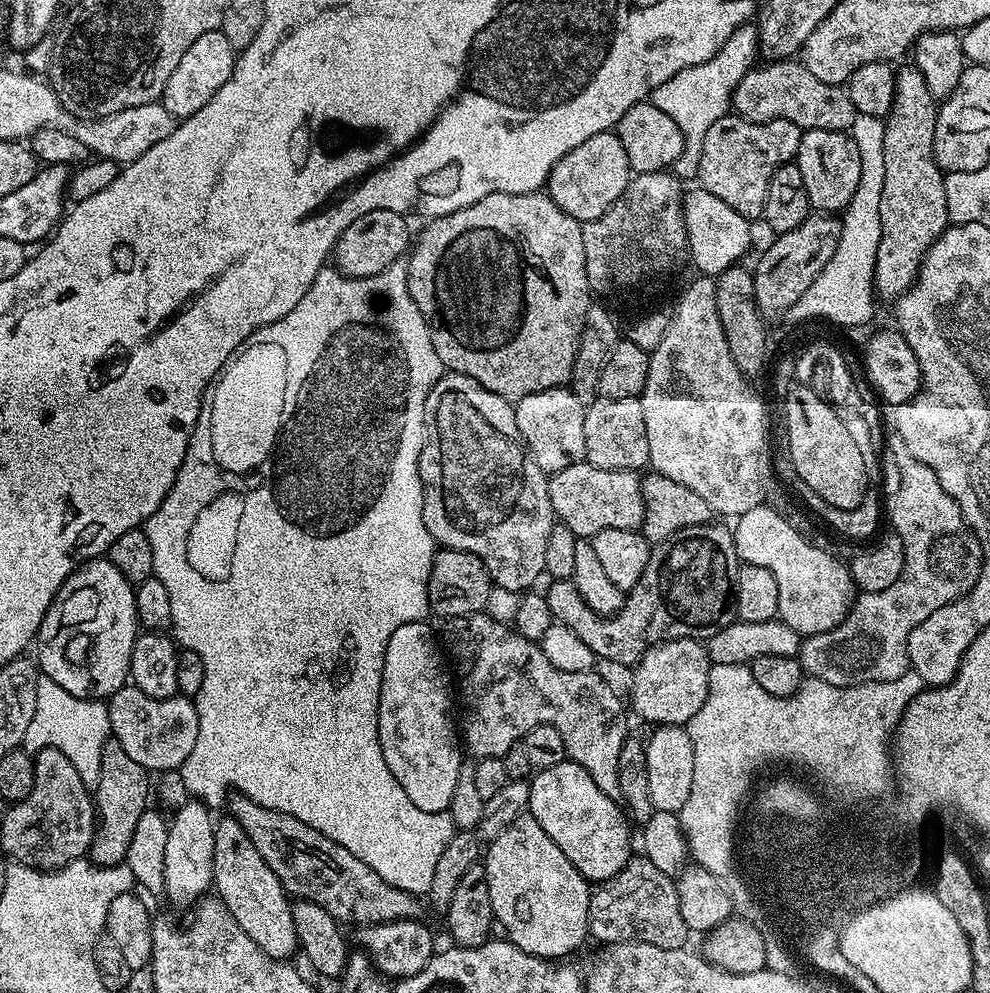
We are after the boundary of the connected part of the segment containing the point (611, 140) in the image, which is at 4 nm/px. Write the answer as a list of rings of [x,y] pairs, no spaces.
[[[615,131],[594,134],[594,138],[586,138],[582,146],[574,146],[570,154],[566,154],[550,170],[546,185],[547,195],[566,214],[575,220],[587,222],[606,214],[614,202],[626,190],[630,179],[630,169],[626,150],[622,150],[622,142]]]

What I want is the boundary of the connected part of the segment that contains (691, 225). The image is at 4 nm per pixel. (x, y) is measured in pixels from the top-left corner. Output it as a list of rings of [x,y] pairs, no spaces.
[[[696,186],[684,193],[684,225],[688,231],[688,252],[701,276],[718,277],[727,268],[737,267],[752,244],[753,225],[742,214],[730,210],[722,198],[714,198],[705,188]]]

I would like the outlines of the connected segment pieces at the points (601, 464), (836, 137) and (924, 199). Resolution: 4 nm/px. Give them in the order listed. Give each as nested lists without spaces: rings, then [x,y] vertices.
[[[600,396],[584,409],[586,422],[586,450],[584,460],[595,468],[636,472],[649,467],[650,446],[646,446],[646,422],[642,419],[642,402],[639,398],[610,398]]]
[[[807,129],[800,137],[800,145],[796,151],[795,164],[802,170],[802,182],[806,182],[806,194],[809,205],[820,214],[840,214],[854,198],[854,190],[858,190],[858,178],[862,174],[862,162],[858,162],[858,146],[854,146],[848,132],[834,130]]]
[[[914,66],[904,69],[901,67],[896,74],[896,85],[892,91],[892,108],[884,120],[882,138],[882,158],[886,162],[886,178],[882,182],[880,203],[882,238],[878,238],[878,258],[874,262],[876,295],[881,301],[895,302],[907,288],[912,287],[912,283],[920,275],[924,255],[950,224],[946,210],[945,173],[940,171],[934,158],[934,122],[937,107],[938,102],[930,94],[930,86],[926,86],[920,71]]]

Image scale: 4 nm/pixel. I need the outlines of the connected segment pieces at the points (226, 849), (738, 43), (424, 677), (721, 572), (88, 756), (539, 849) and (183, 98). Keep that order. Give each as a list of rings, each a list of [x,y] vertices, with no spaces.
[[[225,818],[217,819],[214,824],[214,862],[212,863],[212,878],[214,881],[215,895],[228,907],[230,914],[234,914],[234,922],[246,930],[246,935],[253,940],[258,947],[266,950],[270,958],[287,961],[292,955],[297,955],[298,945],[296,943],[296,931],[294,930],[294,918],[292,917],[292,904],[287,892],[284,891],[282,882],[266,861],[262,854],[258,854],[254,842],[246,835],[246,830],[236,820]]]
[[[753,23],[743,24],[723,43],[718,54],[698,66],[687,67],[674,74],[674,78],[656,87],[650,102],[664,114],[678,122],[684,136],[684,151],[675,160],[672,172],[681,181],[692,181],[699,175],[702,142],[705,141],[707,130],[718,120],[727,115],[731,107],[732,92],[738,82],[747,74],[759,55],[759,29]]]
[[[419,620],[418,622],[406,622],[406,626],[398,626],[394,634],[390,634],[390,642],[386,642],[386,658],[382,666],[382,690],[380,691],[380,709],[378,710],[378,738],[382,746],[382,758],[386,758],[386,766],[390,766],[390,774],[398,778],[398,786],[406,790],[406,798],[418,806],[418,810],[427,812],[447,812],[450,802],[454,798],[454,786],[458,786],[458,774],[462,763],[462,740],[458,735],[458,720],[452,717],[452,692],[454,696],[454,684],[450,679],[450,672],[444,669],[445,653],[442,651],[441,641],[432,633],[432,628],[428,622]]]
[[[699,524],[653,547],[642,578],[625,595],[620,611],[612,616],[600,616],[590,610],[571,580],[552,580],[546,597],[553,621],[574,630],[601,661],[634,666],[653,644],[682,638],[704,642],[733,624],[738,619],[736,579],[741,563],[729,525]]]
[[[43,674],[38,678],[38,706],[34,706],[34,718],[26,726],[23,749],[25,752],[37,753],[43,748],[57,748],[74,762],[82,782],[89,790],[95,790],[102,778],[102,750],[110,739],[112,727],[108,717],[108,706],[103,699],[87,700],[62,690],[58,682]]]
[[[531,814],[514,818],[498,838],[494,838],[482,856],[486,870],[486,882],[490,882],[490,906],[495,920],[502,922],[504,936],[513,944],[529,952],[531,956],[545,958],[568,958],[568,955],[585,939],[589,939],[588,930],[588,898],[590,895],[589,881],[579,872],[558,850],[554,838],[538,826]]]
[[[217,30],[210,34],[202,34],[202,38],[196,39],[190,50],[182,54],[182,59],[178,66],[174,66],[170,78],[166,78],[166,86],[159,103],[177,118],[198,114],[198,110],[202,110],[202,106],[206,106],[206,102],[210,102],[210,98],[214,98],[214,94],[222,90],[222,86],[226,86],[236,65],[237,55],[237,49],[230,46],[224,32]]]

